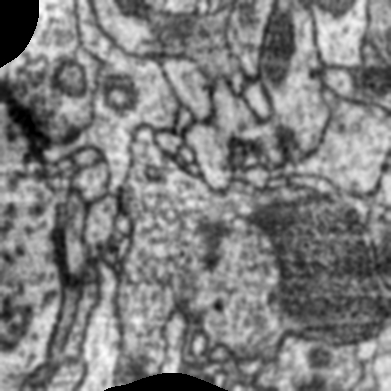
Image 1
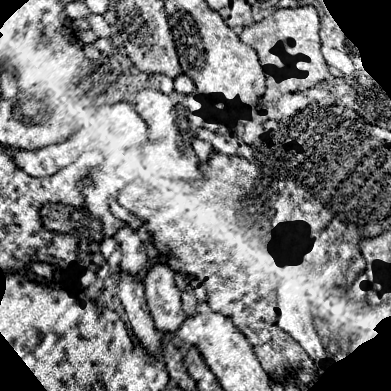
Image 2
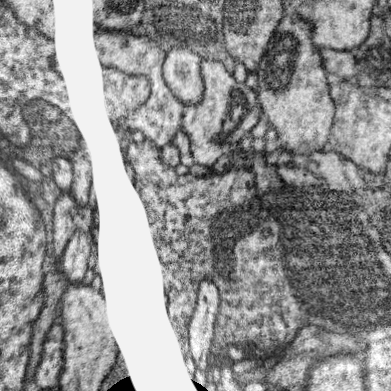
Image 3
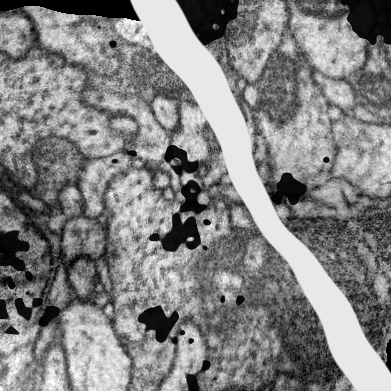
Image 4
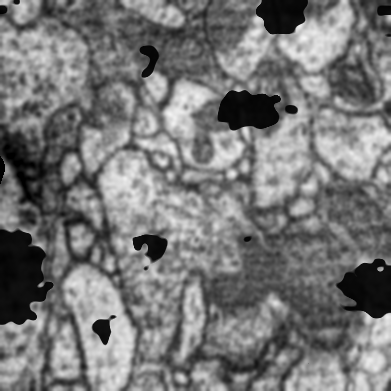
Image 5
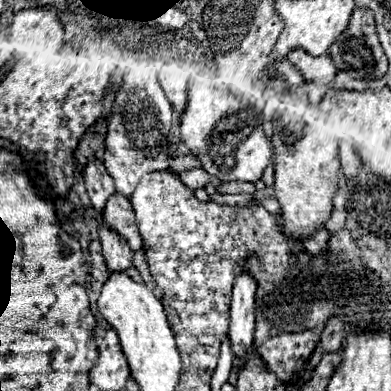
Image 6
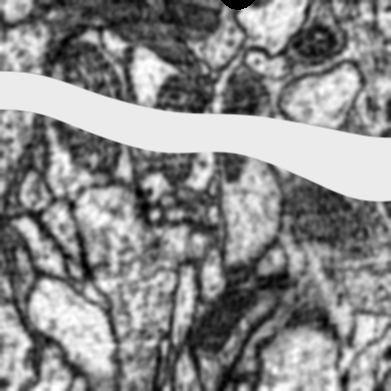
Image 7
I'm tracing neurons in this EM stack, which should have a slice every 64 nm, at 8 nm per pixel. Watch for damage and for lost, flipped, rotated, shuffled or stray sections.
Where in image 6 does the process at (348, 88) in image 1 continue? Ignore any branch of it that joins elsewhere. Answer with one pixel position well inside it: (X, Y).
(321, 68)

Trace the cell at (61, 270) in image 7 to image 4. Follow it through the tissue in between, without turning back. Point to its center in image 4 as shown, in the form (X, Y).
(82, 274)

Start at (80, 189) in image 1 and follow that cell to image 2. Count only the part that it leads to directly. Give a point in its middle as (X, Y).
(134, 258)

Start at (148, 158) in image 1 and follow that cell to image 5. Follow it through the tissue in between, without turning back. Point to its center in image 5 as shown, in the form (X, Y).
(257, 285)

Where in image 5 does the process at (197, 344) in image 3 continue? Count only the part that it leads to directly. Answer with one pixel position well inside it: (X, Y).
(195, 315)

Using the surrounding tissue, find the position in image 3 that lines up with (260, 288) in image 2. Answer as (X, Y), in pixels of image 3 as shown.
(187, 285)

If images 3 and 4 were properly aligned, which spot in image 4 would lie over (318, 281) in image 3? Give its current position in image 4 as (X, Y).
(294, 323)

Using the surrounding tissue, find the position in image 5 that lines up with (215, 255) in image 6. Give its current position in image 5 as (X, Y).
(174, 242)

